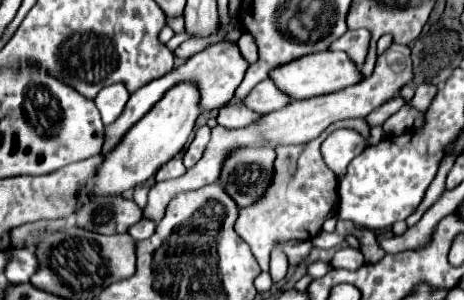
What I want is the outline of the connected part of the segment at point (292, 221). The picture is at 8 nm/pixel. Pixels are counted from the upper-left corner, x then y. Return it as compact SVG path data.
M345 119L345 121L337 121L331 127L327 127L317 139L309 141L307 145L279 147L277 159L275 159L275 177L273 177L273 183L267 189L265 197L261 201L257 201L255 205L239 211L235 231L251 247L251 253L257 259L261 271L269 271L267 259L269 259L269 253L275 247L277 239L281 239L281 241L287 241L287 239L309 241L321 231L321 225L329 217L337 215L337 209L339 209L337 177L325 165L319 147L329 133L333 133L335 129L343 128L354 129L363 137L369 137L370 129L363 119Z

